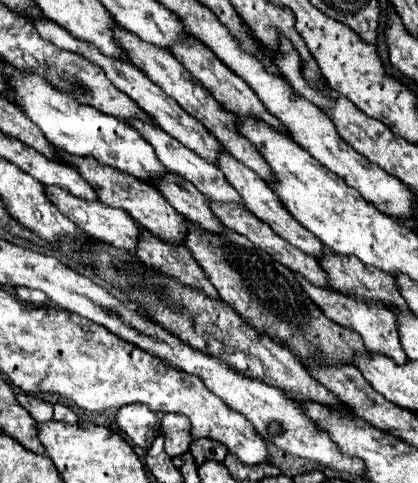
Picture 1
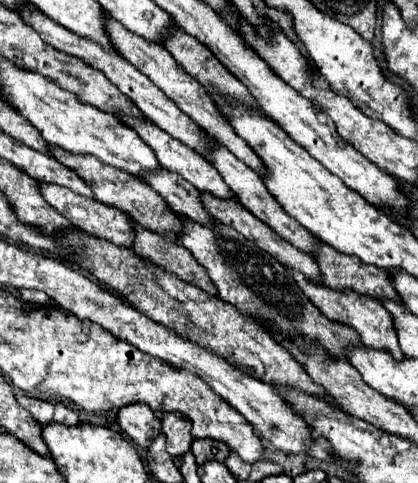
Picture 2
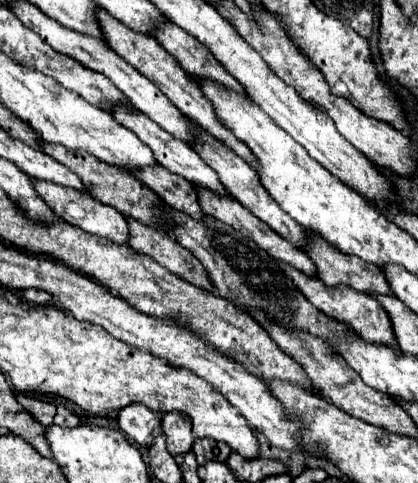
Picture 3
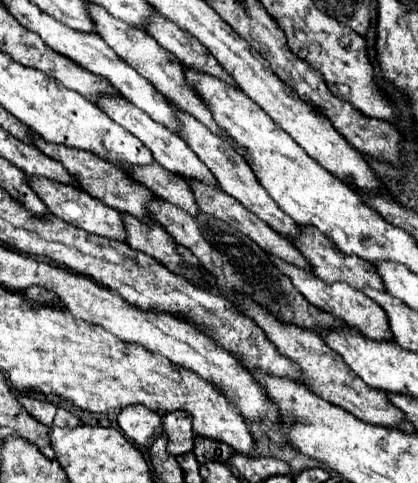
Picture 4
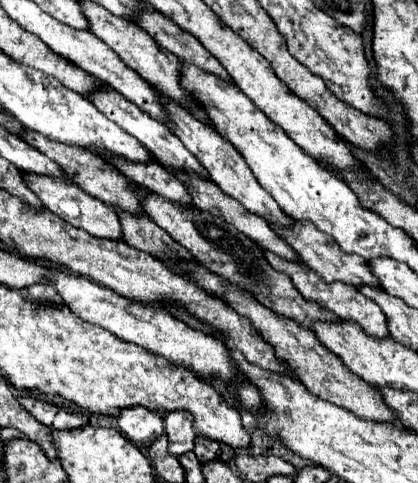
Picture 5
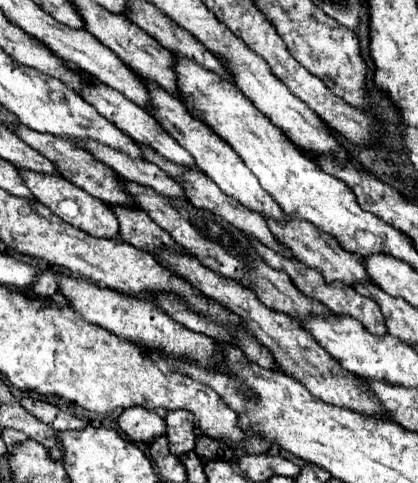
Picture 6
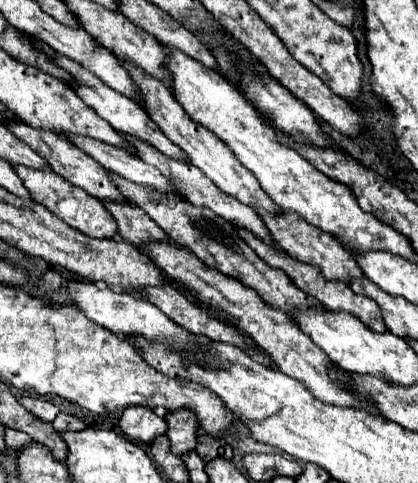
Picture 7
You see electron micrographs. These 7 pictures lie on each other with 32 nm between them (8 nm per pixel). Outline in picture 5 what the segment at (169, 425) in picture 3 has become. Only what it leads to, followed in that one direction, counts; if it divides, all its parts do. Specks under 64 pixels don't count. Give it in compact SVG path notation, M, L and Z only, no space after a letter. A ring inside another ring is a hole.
M176 410L168 412L164 418L166 424L166 436L168 436L168 452L172 456L180 456L184 452L190 452L194 448L194 428L192 428L194 416L186 410Z

